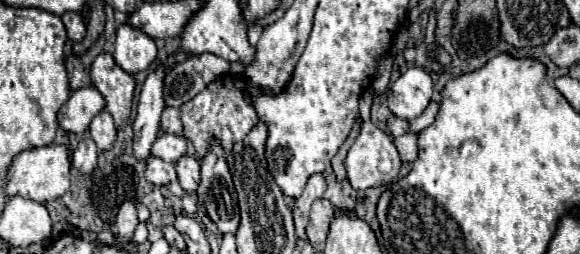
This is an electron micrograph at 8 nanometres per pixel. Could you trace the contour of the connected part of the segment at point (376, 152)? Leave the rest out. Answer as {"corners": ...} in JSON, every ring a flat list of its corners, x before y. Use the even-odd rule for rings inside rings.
{"corners":[[368,91,362,94,359,100,359,112,362,117,362,130,358,134,358,138,354,140,354,144,350,146,348,154,346,154,346,160,344,160,344,168,346,168,346,174,348,174,348,182,352,188,356,190,366,190,370,186,384,186,384,184,390,184,396,180,398,172,400,172,400,158,398,158,398,150,396,146,392,144,392,136,388,136,386,132,382,132,380,128,376,128,372,124,370,118,371,106,374,97]]}

